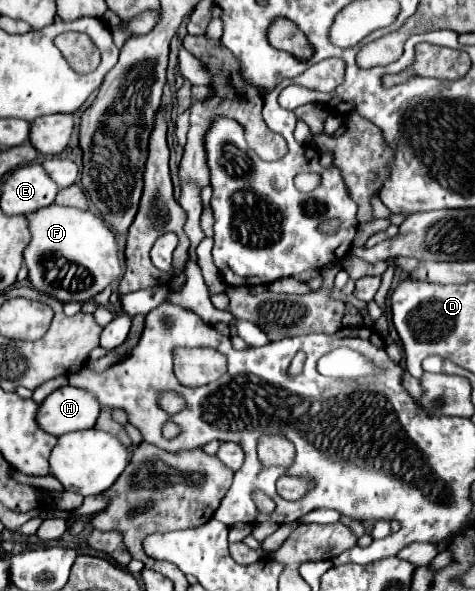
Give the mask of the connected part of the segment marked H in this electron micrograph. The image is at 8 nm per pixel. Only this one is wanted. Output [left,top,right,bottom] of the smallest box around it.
[37,386,101,436]

